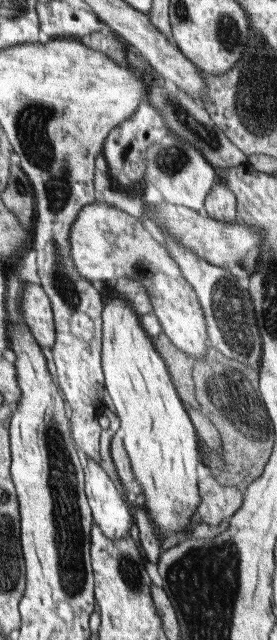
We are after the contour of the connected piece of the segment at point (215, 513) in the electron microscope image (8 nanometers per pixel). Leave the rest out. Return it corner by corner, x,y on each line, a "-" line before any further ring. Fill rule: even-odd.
205,473
198,487
201,487
198,515
208,525
217,526
223,519
230,518
242,507
243,493
237,487
222,485
212,475

